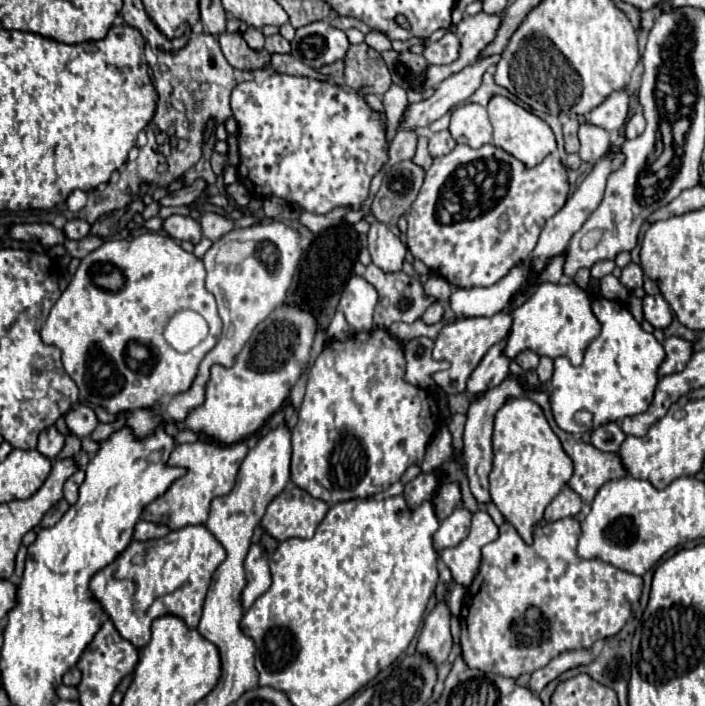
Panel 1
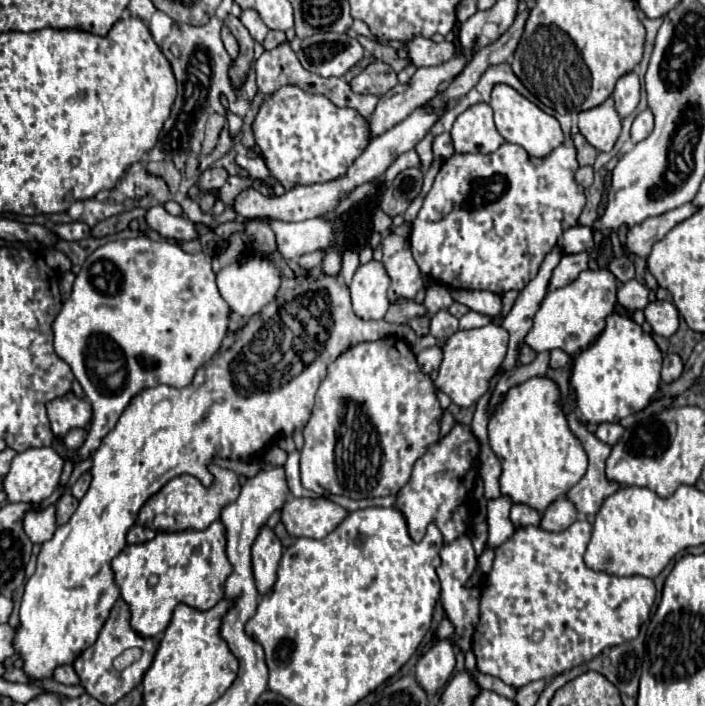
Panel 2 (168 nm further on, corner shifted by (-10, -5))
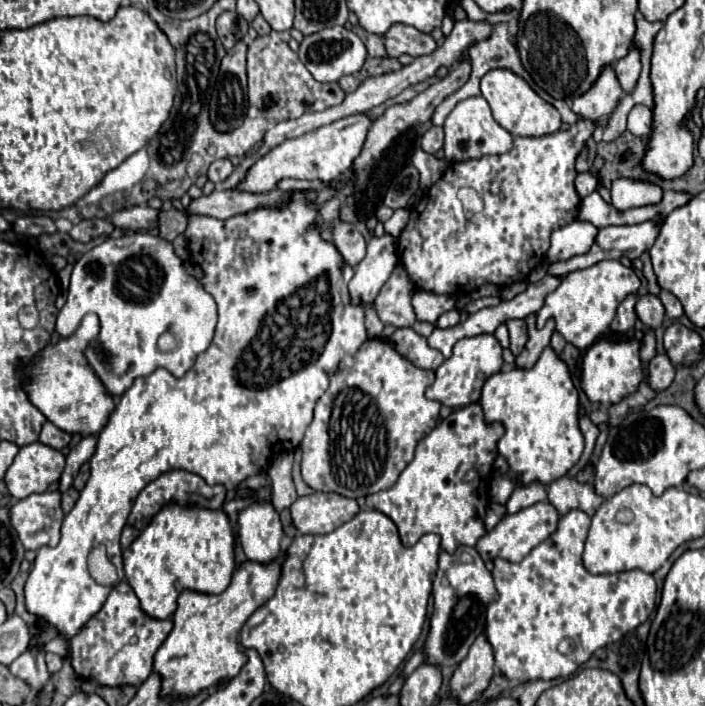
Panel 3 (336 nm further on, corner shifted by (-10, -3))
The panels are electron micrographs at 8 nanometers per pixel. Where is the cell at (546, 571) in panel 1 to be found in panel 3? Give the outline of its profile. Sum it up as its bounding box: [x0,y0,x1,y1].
[487,511,657,681]

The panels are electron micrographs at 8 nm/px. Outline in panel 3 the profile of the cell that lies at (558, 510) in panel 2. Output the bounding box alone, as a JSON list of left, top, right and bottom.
[475,501,559,561]

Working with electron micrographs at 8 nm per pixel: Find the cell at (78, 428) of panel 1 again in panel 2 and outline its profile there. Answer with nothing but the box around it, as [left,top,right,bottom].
[63,427,87,449]

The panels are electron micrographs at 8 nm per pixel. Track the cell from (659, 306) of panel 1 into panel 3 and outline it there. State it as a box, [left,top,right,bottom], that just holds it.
[635,295,665,329]

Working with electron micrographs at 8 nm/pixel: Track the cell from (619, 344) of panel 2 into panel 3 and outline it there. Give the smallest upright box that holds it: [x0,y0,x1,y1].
[581,337,643,407]

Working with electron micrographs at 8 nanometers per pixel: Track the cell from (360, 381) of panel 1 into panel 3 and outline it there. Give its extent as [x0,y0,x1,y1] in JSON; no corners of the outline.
[301,339,441,497]

